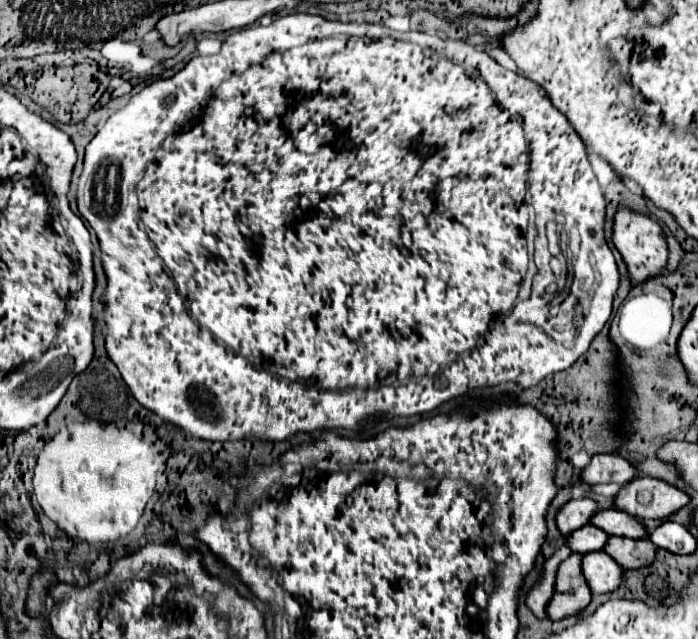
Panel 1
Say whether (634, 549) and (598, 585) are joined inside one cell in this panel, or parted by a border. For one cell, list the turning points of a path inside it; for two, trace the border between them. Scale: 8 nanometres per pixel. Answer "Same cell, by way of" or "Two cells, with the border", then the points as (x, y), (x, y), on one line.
Two cells, with the border (603, 551), (614, 558), (622, 568), (625, 568), (625, 571)

